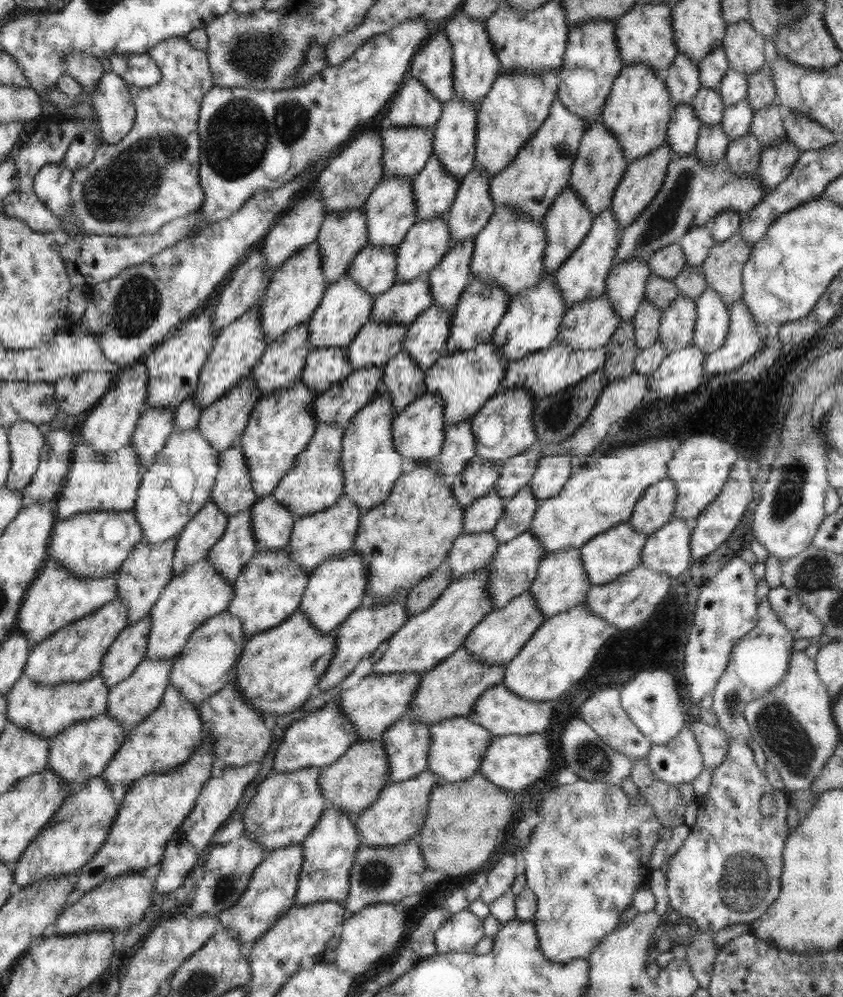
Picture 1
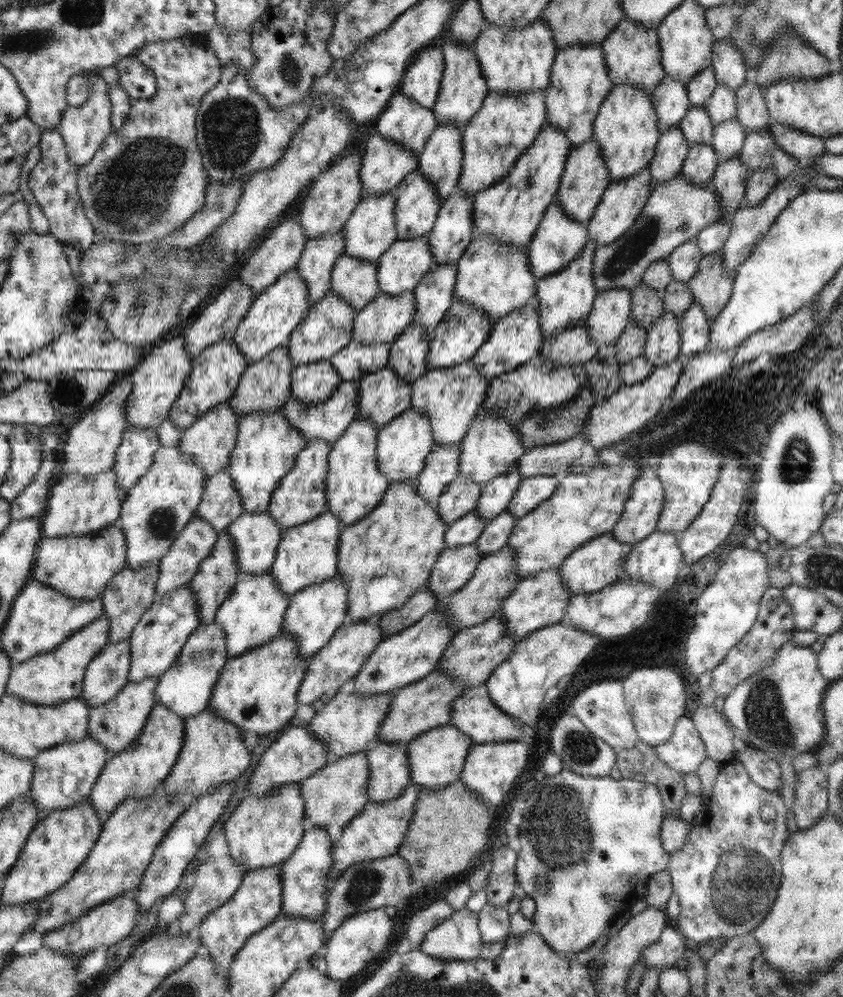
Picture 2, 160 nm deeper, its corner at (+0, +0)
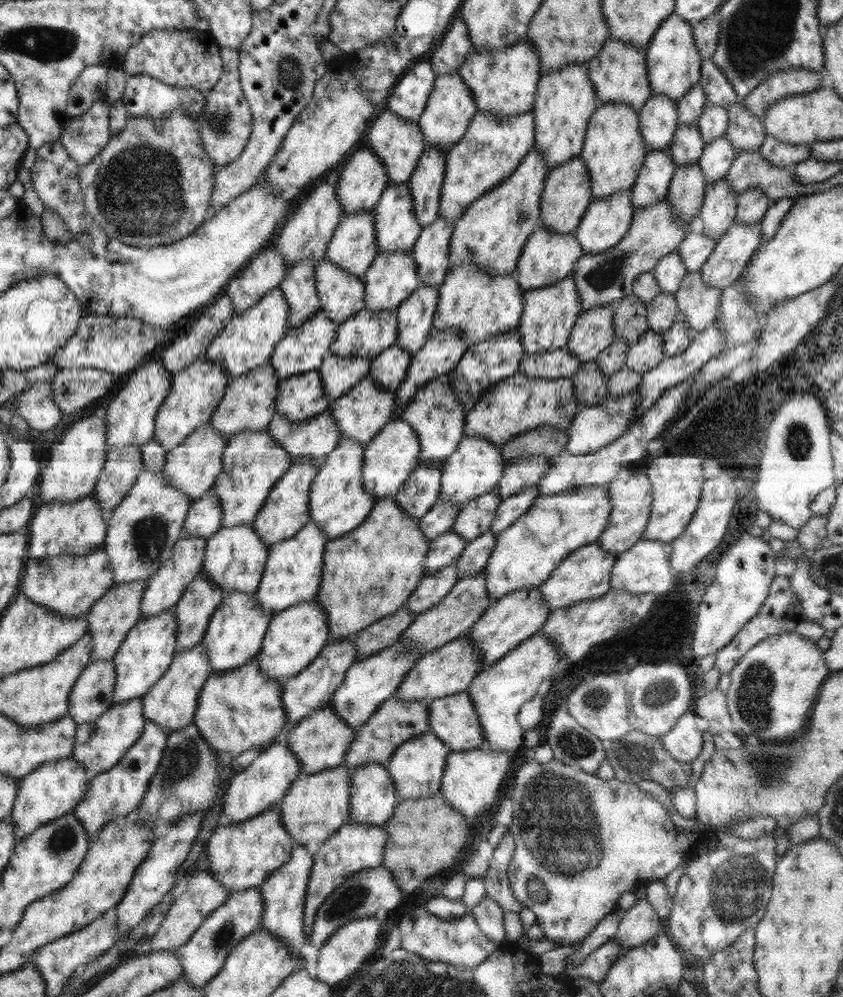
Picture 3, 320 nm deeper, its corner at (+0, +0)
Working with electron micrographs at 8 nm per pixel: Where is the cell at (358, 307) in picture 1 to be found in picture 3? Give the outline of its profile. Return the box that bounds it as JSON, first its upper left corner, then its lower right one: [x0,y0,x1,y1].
[269,309,338,381]

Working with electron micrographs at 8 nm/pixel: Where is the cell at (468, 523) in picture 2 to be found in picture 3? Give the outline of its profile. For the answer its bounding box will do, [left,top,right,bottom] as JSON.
[423,530,468,572]

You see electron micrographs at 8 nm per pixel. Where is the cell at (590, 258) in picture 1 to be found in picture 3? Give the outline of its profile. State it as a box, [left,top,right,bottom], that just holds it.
[516,273,581,355]

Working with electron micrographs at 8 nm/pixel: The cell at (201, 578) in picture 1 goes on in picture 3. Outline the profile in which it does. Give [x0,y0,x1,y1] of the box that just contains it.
[112,608,178,705]

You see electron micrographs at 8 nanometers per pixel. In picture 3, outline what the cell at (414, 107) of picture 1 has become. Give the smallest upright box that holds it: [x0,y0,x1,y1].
[368,110,425,184]

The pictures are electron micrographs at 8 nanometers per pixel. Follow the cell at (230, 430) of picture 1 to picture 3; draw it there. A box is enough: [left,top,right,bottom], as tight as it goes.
[163,422,228,502]

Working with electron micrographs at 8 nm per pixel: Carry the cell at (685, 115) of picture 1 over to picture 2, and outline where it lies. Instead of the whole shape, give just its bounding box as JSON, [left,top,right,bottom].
[649,126,691,189]

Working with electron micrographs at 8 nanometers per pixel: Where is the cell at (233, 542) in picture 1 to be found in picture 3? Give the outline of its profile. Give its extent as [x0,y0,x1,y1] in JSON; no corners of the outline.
[173,572,224,653]

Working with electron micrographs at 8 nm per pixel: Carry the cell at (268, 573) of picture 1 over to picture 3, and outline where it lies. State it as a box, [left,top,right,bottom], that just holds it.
[201,592,273,671]

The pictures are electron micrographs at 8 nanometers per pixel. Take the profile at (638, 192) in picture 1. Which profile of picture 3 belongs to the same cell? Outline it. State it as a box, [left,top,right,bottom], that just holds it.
[574,188,636,254]

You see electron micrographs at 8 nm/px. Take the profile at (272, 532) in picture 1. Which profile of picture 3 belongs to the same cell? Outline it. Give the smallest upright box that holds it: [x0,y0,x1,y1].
[202,524,268,597]

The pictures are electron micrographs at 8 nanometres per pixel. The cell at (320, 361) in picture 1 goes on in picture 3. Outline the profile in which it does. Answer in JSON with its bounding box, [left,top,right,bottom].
[275,369,329,423]

